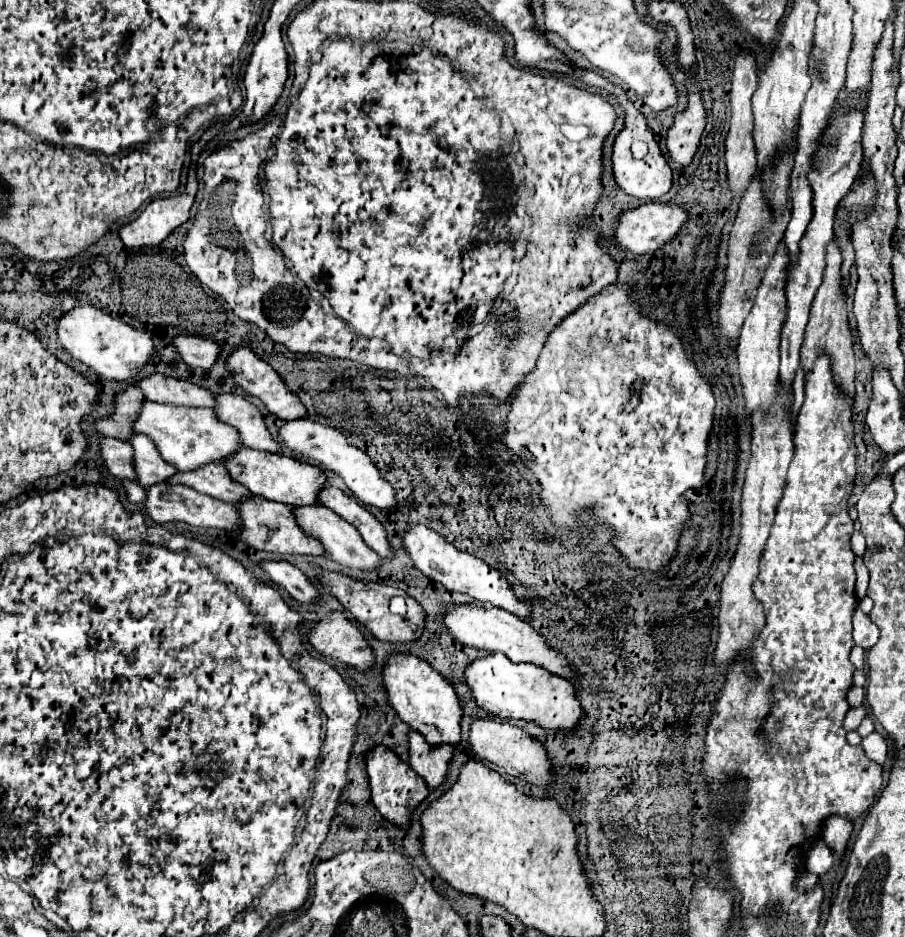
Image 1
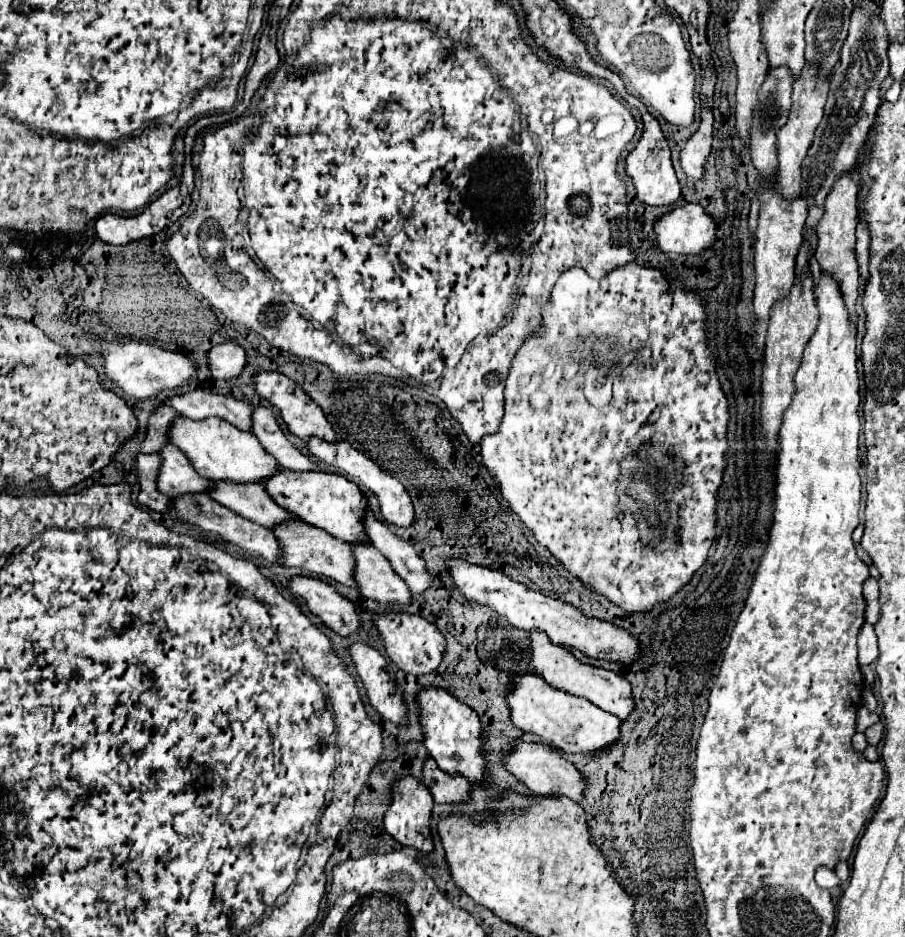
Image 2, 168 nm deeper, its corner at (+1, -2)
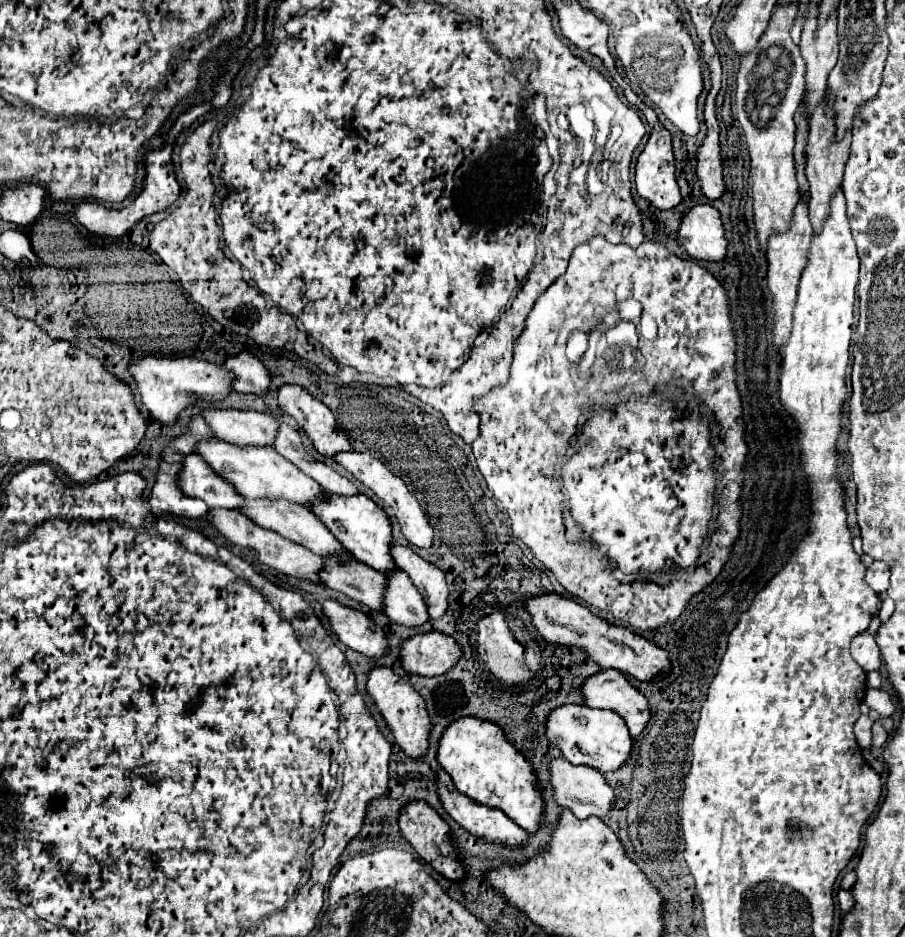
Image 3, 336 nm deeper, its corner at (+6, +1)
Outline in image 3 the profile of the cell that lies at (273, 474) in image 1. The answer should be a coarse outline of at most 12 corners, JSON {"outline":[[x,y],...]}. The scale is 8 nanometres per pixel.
{"outline":[[328,494],[310,506],[346,550],[396,570],[390,518],[370,498]]}

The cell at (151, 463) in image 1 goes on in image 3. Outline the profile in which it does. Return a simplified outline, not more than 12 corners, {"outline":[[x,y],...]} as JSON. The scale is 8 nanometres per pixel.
{"outline":[[198,454],[182,462],[184,494],[210,508],[244,508],[236,488]]}

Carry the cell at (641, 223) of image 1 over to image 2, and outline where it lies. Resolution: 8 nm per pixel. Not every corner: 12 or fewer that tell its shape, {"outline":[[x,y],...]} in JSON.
{"outline":[[697,203],[655,221],[663,253],[697,255],[715,223]]}

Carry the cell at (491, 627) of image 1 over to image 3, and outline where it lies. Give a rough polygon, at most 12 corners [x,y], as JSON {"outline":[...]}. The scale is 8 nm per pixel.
{"outline":[[618,670],[582,686],[590,708],[612,710],[636,738],[650,720],[648,700]]}

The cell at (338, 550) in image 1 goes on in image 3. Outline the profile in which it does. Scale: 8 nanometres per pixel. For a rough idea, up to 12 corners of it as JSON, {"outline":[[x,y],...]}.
{"outline":[[402,570],[388,574],[384,612],[406,628],[430,620],[426,602]]}

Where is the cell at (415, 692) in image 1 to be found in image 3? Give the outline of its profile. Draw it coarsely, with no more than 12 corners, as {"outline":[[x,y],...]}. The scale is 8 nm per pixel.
{"outline":[[448,726],[440,766],[456,788],[536,832],[544,800],[534,766],[502,728]]}

